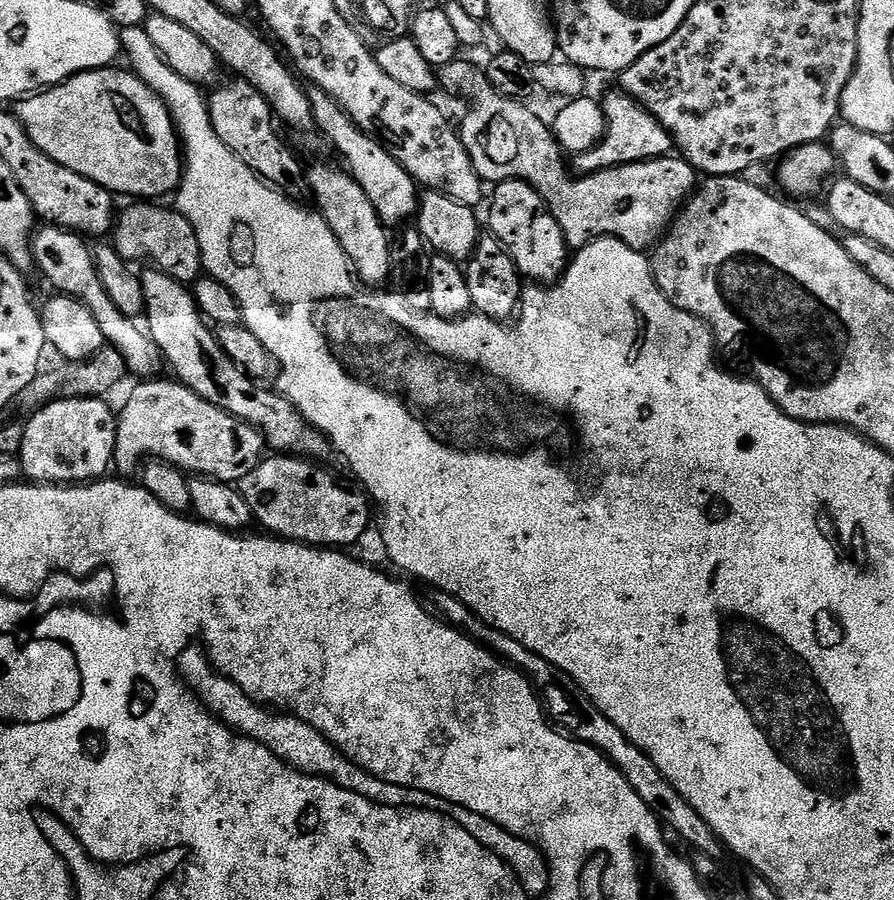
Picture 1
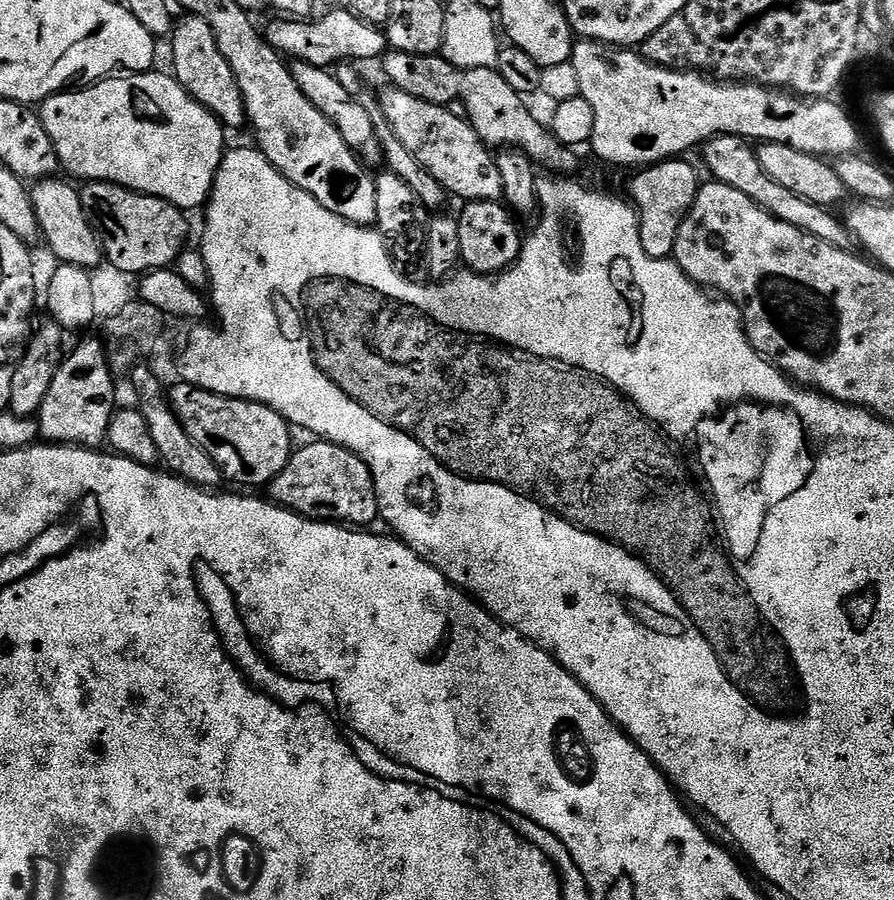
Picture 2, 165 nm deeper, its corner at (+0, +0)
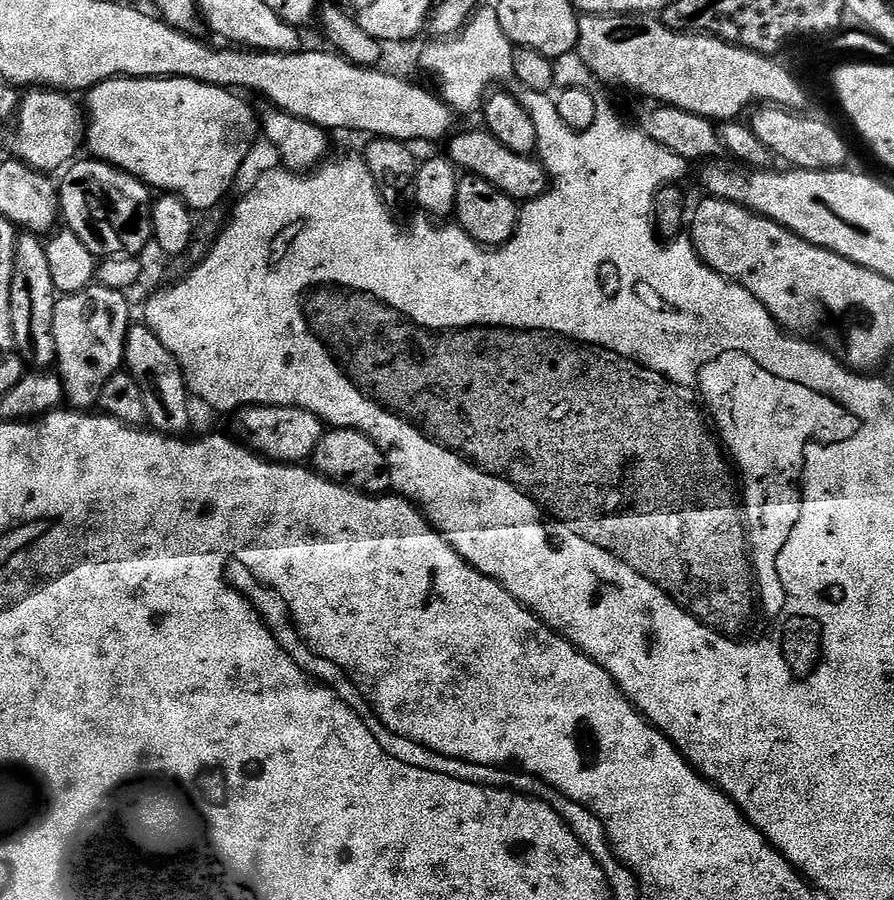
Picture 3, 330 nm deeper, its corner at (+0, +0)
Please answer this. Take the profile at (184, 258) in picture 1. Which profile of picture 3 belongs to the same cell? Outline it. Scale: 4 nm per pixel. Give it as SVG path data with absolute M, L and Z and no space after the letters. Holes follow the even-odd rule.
M95 158L77 159L67 165L64 177L59 177L60 189L60 216L66 223L67 231L72 232L97 258L111 258L122 256L125 258L139 257L140 252L154 240L152 234L152 206L153 193L147 184L143 184L137 176L124 172L121 168L115 168L104 160Z

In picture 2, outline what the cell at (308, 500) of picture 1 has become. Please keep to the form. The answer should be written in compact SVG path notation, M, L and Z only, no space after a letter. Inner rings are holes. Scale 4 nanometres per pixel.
M319 438L305 448L297 447L286 462L282 474L272 479L270 499L281 508L306 517L345 526L372 526L377 523L378 494L368 464L350 450Z

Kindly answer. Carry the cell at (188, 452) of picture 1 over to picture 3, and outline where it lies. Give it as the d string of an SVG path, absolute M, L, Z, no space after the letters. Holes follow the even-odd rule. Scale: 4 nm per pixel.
M253 404L251 408L241 408L235 413L235 435L257 456L274 464L303 465L311 457L324 436L326 425L312 412L294 406L274 406L273 404Z

